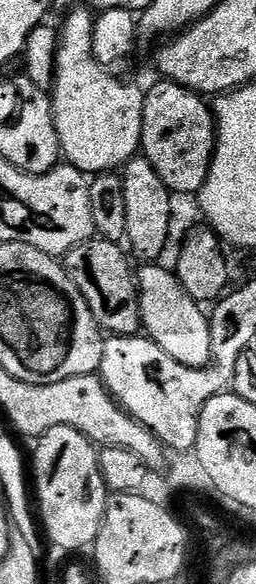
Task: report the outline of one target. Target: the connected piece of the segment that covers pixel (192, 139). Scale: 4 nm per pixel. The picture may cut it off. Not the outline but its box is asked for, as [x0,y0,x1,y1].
[141,81,215,196]

